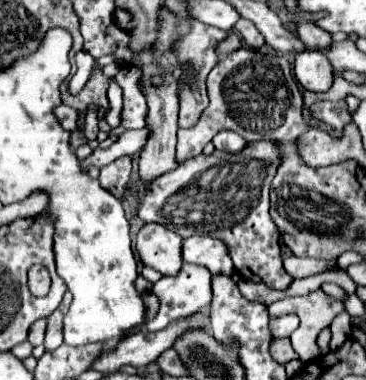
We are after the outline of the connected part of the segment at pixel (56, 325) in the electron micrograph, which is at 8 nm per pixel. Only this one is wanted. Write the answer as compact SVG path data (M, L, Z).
M66 292L62 304L60 304L60 306L50 314L50 318L48 318L48 328L46 328L46 338L44 338L44 348L46 348L46 352L56 350L56 348L64 342L64 340L62 340L62 318L64 318L70 302L72 302L72 294Z

